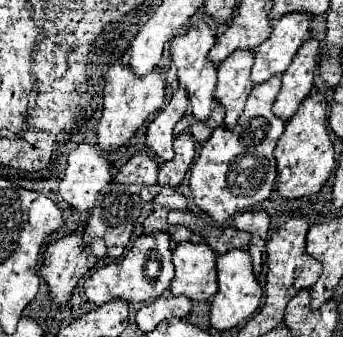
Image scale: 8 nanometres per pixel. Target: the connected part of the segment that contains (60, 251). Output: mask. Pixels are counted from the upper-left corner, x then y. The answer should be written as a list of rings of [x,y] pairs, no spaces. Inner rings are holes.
[[[84,222],[78,226],[76,232],[70,232],[70,234],[66,234],[62,240],[56,240],[56,242],[48,244],[48,248],[46,248],[44,256],[42,256],[40,276],[46,280],[50,298],[56,302],[56,306],[68,304],[68,300],[72,298],[72,290],[74,290],[74,286],[78,284],[78,280],[84,278],[84,276],[98,264],[98,260],[102,258],[102,254],[98,256],[98,254],[94,252],[94,248],[84,246],[84,242],[82,242],[82,232],[84,232]]]

